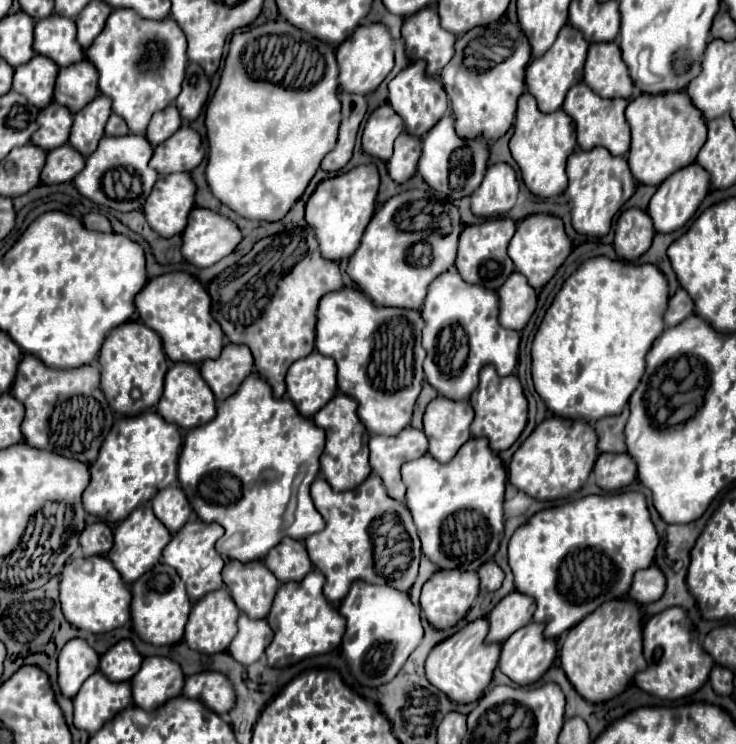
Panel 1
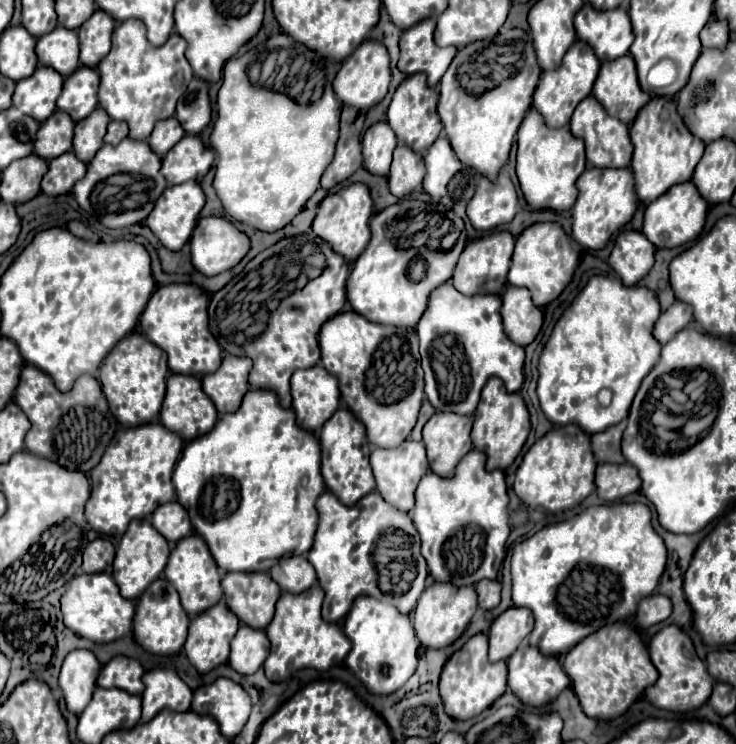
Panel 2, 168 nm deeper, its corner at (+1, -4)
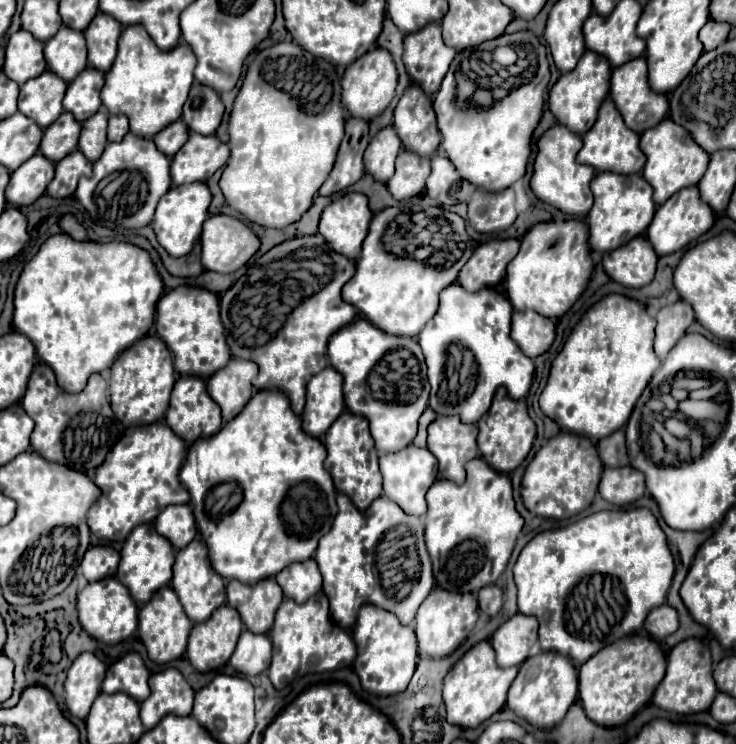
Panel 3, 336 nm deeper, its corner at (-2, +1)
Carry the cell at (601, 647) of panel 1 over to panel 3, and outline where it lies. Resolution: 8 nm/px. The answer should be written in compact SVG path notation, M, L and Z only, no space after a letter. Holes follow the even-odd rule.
M630 634L604 646L580 666L578 698L582 702L586 716L596 724L620 726L650 702L650 696L654 694L654 688L660 684L664 672L666 656L662 646L650 636Z

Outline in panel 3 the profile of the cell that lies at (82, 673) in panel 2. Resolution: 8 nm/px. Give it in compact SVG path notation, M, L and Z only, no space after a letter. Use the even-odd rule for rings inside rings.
M82 652L68 670L64 682L66 706L72 716L86 718L94 698L100 692L102 676L106 674L104 662L100 662L92 652Z

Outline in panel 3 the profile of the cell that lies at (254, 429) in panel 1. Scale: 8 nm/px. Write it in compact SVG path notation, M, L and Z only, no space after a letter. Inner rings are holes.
M278 390L256 392L244 410L222 426L220 432L198 438L190 446L178 478L190 494L188 504L208 546L210 564L214 564L214 570L222 578L256 584L258 580L276 576L296 560L314 556L318 540L330 530L336 516L336 488L324 470L324 458L324 444L302 430L288 396Z

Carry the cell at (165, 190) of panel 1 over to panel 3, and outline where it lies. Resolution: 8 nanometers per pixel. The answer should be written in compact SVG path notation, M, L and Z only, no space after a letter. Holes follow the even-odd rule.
M192 182L192 184L182 184L182 186L172 186L162 200L156 206L156 214L152 220L152 228L156 232L158 242L166 248L166 252L174 258L184 256L192 250L194 242L198 240L202 232L202 224L208 218L208 206L210 206L212 194L204 182Z

